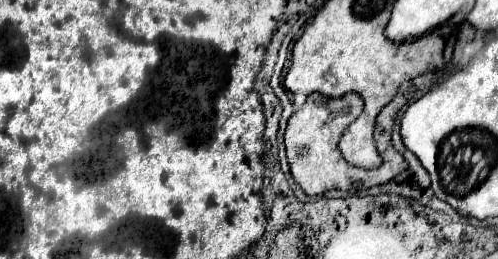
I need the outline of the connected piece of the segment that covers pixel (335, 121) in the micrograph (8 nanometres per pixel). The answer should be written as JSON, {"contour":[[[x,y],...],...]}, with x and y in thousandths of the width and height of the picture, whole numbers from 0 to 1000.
{"contour":[[[629,359],[616,375],[612,405],[592,429],[580,459],[576,506],[572,506],[572,568],[576,568],[576,614],[580,614],[580,653],[584,676],[592,691],[592,707],[616,745],[616,753],[649,753],[661,730],[741,730],[753,714],[773,714],[785,691],[793,691],[793,676],[805,676],[805,660],[813,660],[817,629],[813,614],[789,575],[785,560],[785,490],[789,475],[781,467],[793,429],[781,429],[785,405],[765,429],[765,459],[757,467],[757,521],[753,521],[753,552],[757,552],[757,583],[769,614],[769,637],[761,653],[721,653],[701,637],[681,583],[681,537],[689,529],[689,506],[709,475],[709,452],[721,444],[729,429],[729,390],[721,367],[713,359],[697,359],[681,382],[657,382],[645,359]]]}

